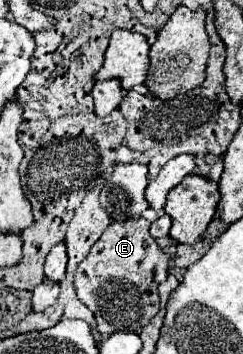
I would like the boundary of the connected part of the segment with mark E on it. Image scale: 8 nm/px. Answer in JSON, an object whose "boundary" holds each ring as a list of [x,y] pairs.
{"boundary":[[[143,217],[111,223],[75,271],[73,285],[77,299],[95,313],[97,331],[101,335],[115,331],[139,333],[159,311],[157,287],[169,275],[171,257],[149,235],[149,225],[151,223]]]}

